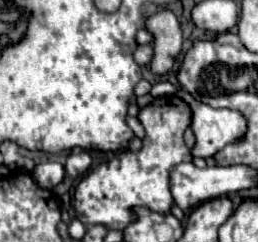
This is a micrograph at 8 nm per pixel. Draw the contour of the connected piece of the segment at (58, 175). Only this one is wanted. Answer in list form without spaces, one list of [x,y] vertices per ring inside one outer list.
[[[43,161],[35,167],[33,177],[35,181],[39,181],[39,185],[43,185],[43,189],[53,189],[63,181],[65,167],[57,161]]]

